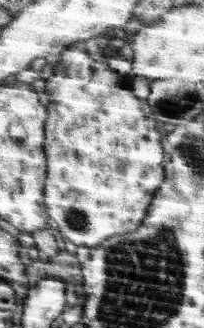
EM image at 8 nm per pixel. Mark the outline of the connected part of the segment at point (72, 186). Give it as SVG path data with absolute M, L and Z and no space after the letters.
M71 45L67 51L62 52L59 65L56 66L55 76L46 81L46 89L50 104L50 119L47 122L47 146L46 150L49 157L48 178L46 187L46 202L50 209L50 216L54 222L54 229L59 230L63 235L67 235L69 240L76 245L87 245L87 247L97 247L97 245L105 244L111 237L123 235L125 233L134 232L143 218L147 215L146 209L151 204L155 190L163 183L165 179L165 170L163 161L165 161L165 153L161 145L163 137L157 129L157 120L151 111L151 106L146 100L141 100L131 93L132 77L117 74L109 64L99 63L95 59L91 59L91 55L85 49L79 49L77 46Z

